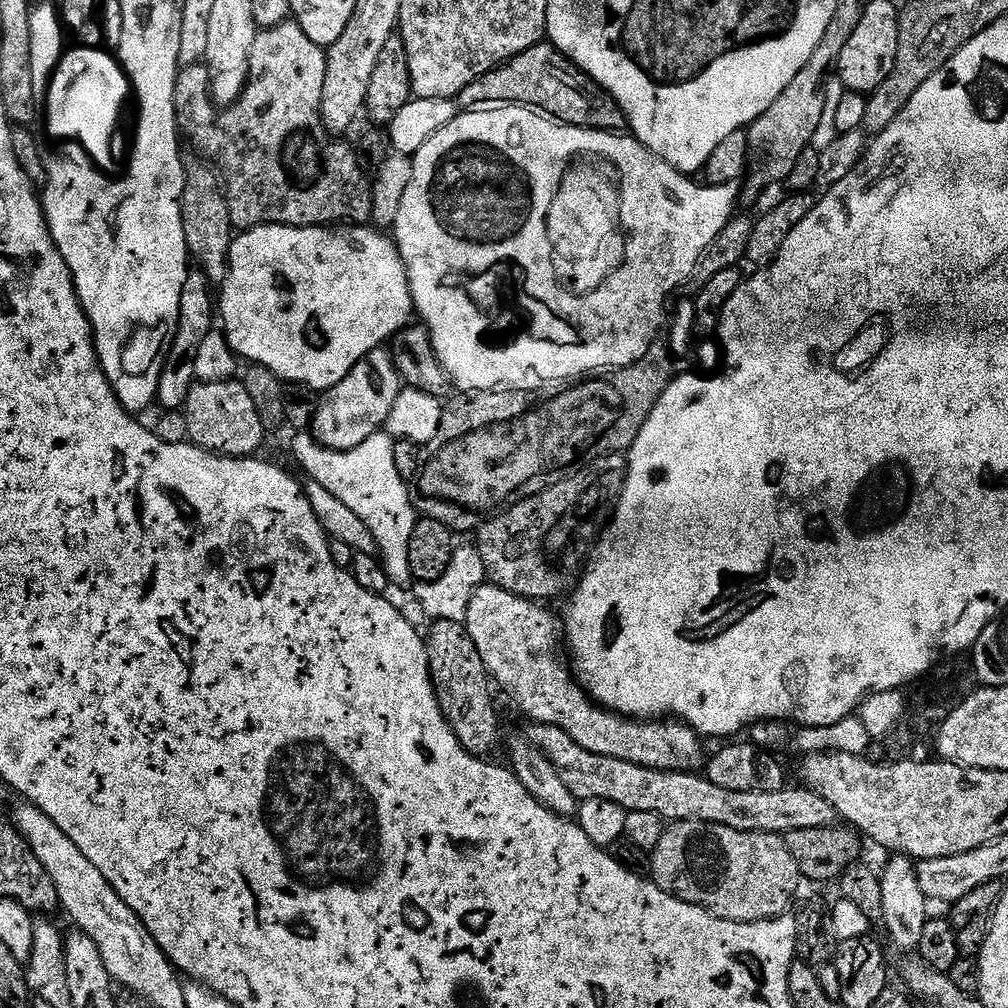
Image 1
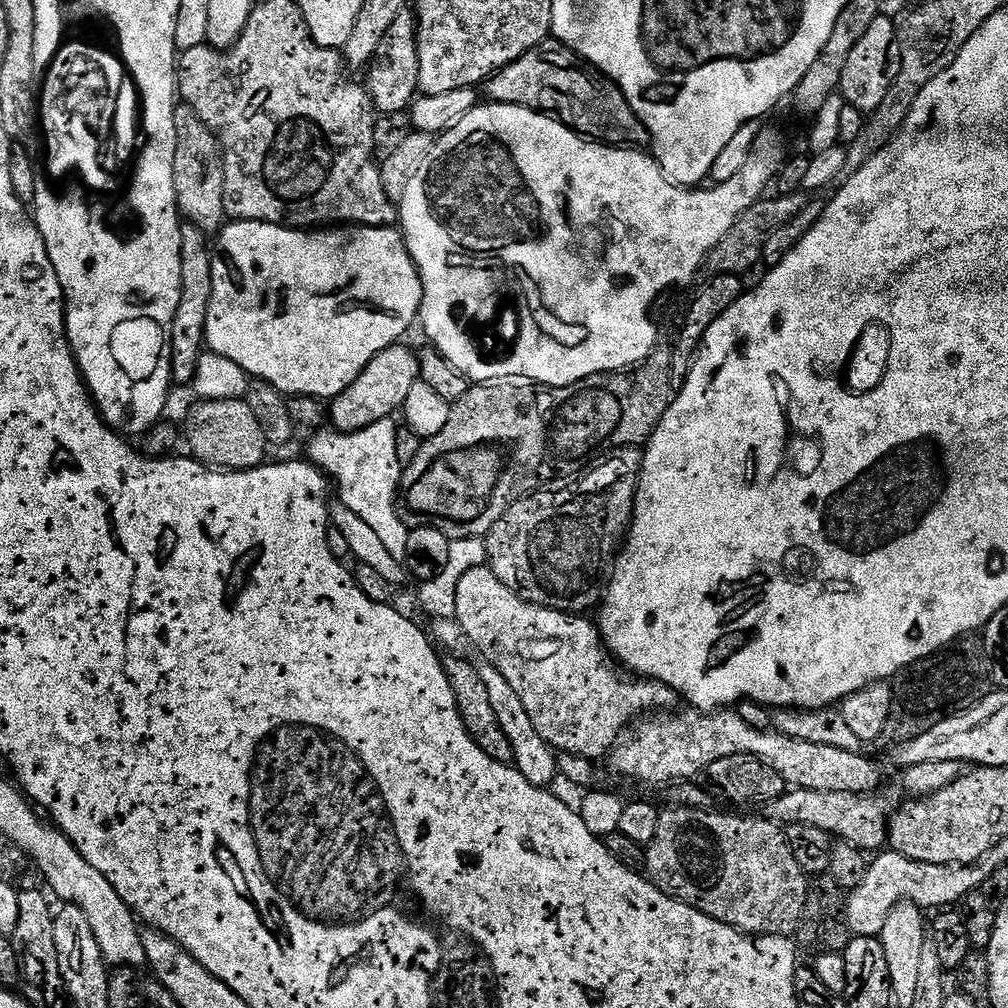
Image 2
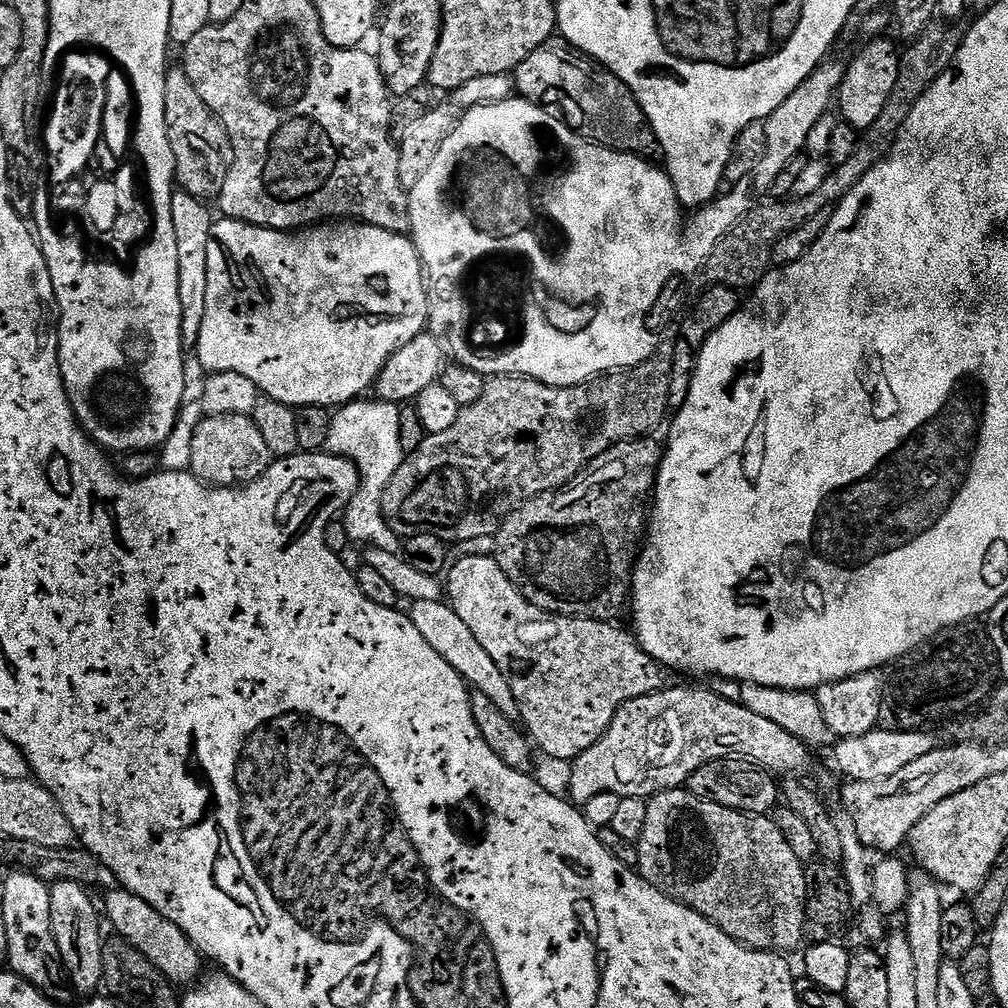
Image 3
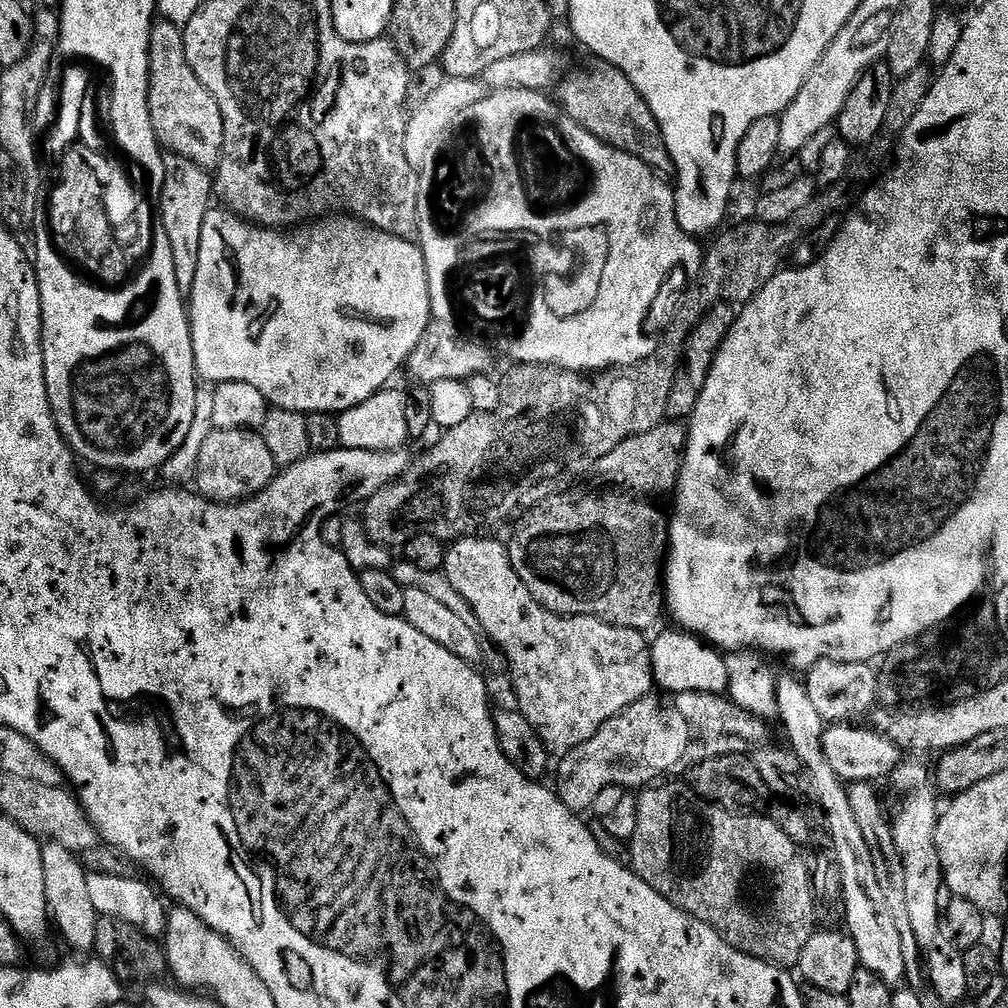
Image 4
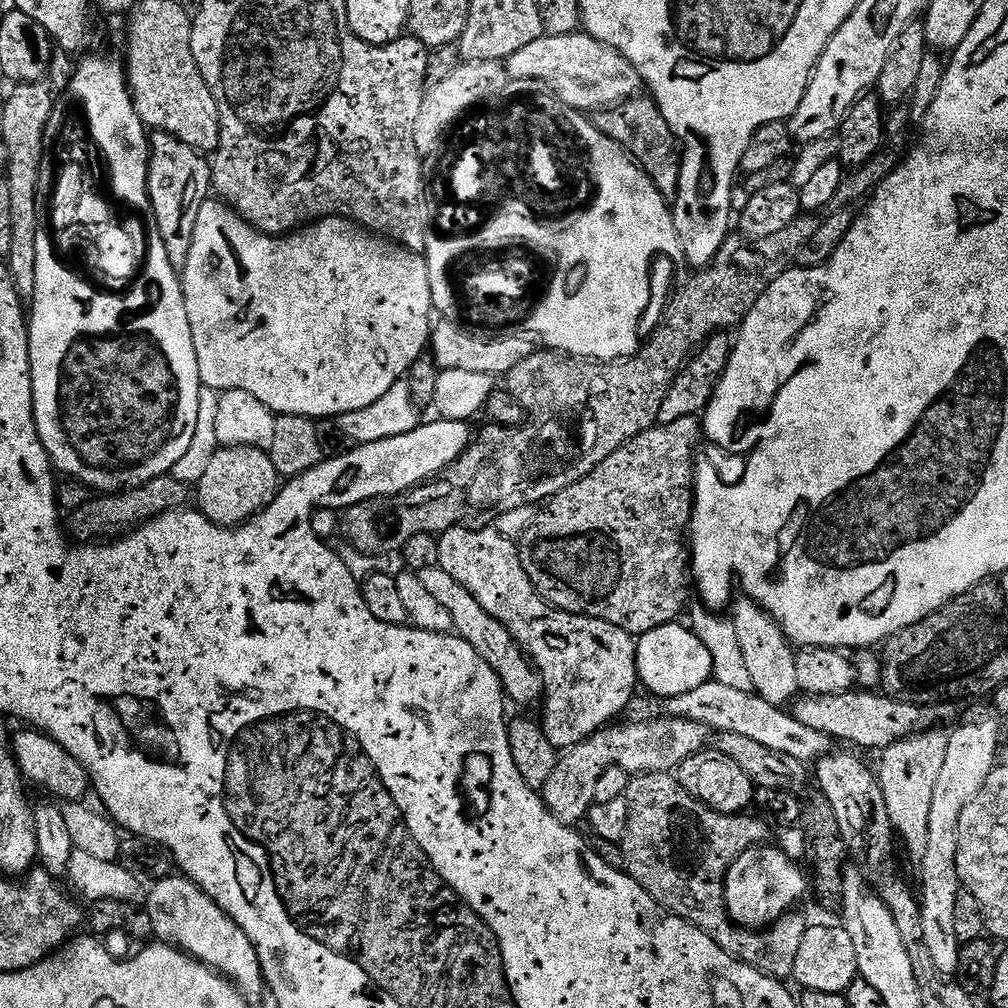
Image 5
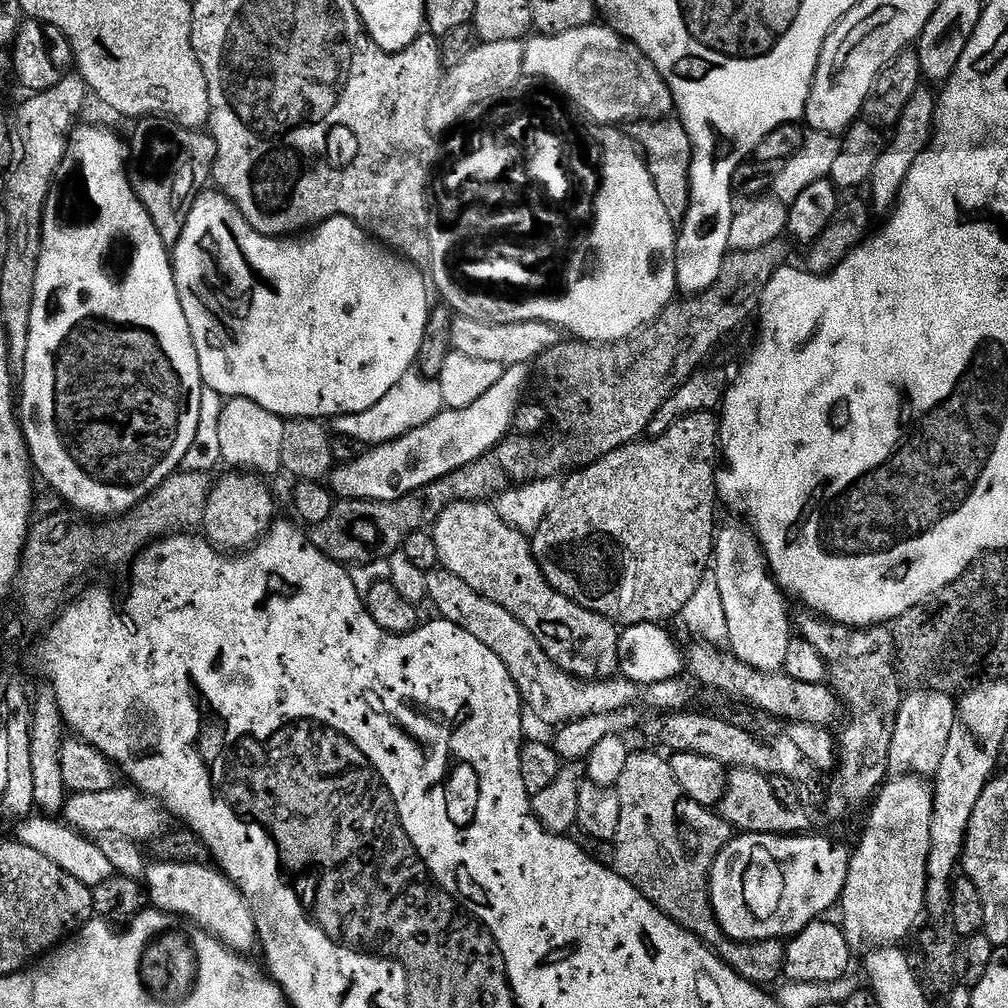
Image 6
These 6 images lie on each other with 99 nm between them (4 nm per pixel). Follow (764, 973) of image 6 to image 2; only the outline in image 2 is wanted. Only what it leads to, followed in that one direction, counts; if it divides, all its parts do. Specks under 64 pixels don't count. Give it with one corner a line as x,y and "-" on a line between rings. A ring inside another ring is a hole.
668,806
658,818
654,842
646,846
647,879
670,898
689,904
750,936
787,936
795,933
808,897
809,877
798,866
787,831
777,821
760,816
735,816
703,808

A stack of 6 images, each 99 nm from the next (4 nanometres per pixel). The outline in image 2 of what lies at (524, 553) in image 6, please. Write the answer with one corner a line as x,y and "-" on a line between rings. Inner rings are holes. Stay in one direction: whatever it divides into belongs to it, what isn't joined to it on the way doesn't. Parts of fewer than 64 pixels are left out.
487,566
466,571
458,582
455,620
462,626
465,641
471,647
473,644
484,655
483,659
494,665
506,682
510,682
522,706
526,706
526,714
530,714
530,722
534,722
538,734
542,734
554,750
600,762
616,747
633,721
653,710
675,705
672,703
677,703
678,697
670,686
662,682
637,678
617,667
604,646
599,627
584,619
588,618
531,604
506,587

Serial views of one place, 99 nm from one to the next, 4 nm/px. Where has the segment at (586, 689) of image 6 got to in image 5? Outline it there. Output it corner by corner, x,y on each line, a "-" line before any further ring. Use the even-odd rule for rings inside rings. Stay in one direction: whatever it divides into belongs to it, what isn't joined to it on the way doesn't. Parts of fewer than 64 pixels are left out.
430,566
430,570
422,570
418,575
423,588
428,593
434,594
434,599
441,606
446,606
446,610
450,610
454,618
455,635
470,642
470,646
474,646
474,650
478,650
478,654
486,658
490,670
498,674
500,685
504,687
505,697
522,706
534,703
537,705
543,699
544,683
540,681
539,672
533,668
532,661
520,649
520,644
512,637
510,630
506,630
506,626
498,622
498,618
486,614
486,610
478,606
478,598
474,598
474,594
470,594
466,586
454,582
454,578
450,578
450,574
446,574
446,570
442,570
440,566

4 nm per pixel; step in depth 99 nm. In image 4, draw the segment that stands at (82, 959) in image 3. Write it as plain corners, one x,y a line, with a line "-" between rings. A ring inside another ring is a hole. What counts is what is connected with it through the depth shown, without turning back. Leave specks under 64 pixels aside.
45,843
42,847
42,862
46,870
46,902
55,927
64,935
64,940
76,952
88,954
96,947
96,927
100,921
90,902
90,893
86,887
88,872
81,857
61,844

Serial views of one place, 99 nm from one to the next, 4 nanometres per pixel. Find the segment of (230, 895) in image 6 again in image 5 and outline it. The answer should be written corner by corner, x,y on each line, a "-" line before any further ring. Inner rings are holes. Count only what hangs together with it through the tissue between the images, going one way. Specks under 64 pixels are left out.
183,874
167,876
165,880
155,881
147,889
147,900
146,911
150,914
157,941
187,952
206,967
219,972
225,980
232,981
249,1005
256,1006
266,996
264,971
258,950
240,927
194,881

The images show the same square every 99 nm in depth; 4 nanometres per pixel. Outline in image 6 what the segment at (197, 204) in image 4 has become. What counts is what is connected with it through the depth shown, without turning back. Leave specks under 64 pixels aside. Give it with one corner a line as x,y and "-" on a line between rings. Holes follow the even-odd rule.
144,118
133,134
136,165
131,165
130,179
136,196
146,206
162,242
174,246
182,238
186,218
197,196
209,187
216,161
216,143
207,131
183,128
173,120

